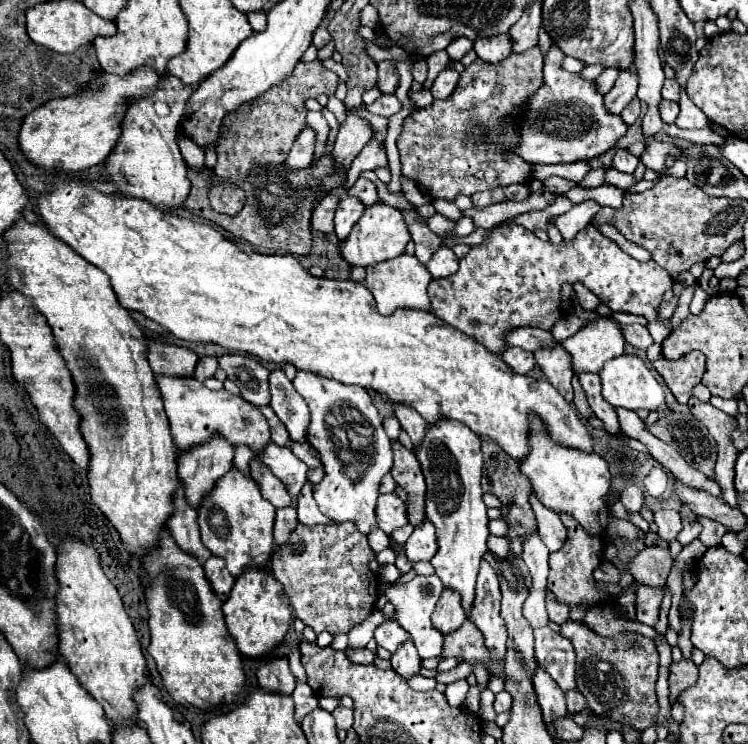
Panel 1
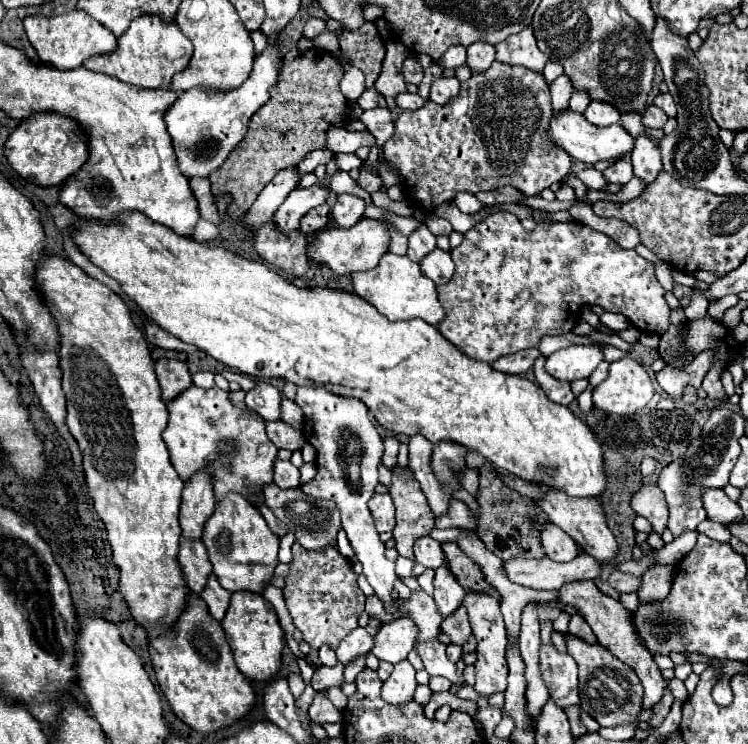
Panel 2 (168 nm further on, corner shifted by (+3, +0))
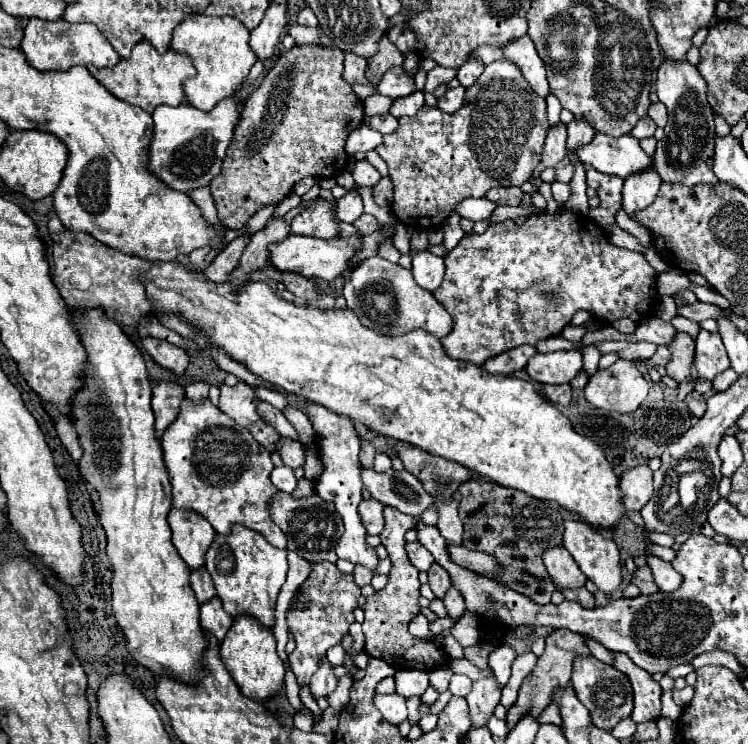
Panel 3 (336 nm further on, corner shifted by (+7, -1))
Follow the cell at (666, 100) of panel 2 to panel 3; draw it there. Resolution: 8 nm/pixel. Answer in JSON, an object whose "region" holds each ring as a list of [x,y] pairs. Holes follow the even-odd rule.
{"region":[[[661,102],[651,104],[651,106],[649,106],[649,118],[653,118],[653,122],[655,122],[659,128],[663,128],[663,126],[667,124],[667,110],[665,110],[665,106],[663,106]]]}

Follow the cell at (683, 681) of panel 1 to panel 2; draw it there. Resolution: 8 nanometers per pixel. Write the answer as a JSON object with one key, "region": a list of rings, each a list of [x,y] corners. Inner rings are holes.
{"region":[[[667,687],[665,689],[665,693],[663,693],[663,699],[653,707],[653,711],[655,711],[655,717],[649,721],[649,725],[651,727],[657,727],[657,725],[661,725],[661,721],[667,717],[667,713],[669,713],[669,709],[671,709],[671,703],[675,701],[675,697],[671,695],[671,689]]]}

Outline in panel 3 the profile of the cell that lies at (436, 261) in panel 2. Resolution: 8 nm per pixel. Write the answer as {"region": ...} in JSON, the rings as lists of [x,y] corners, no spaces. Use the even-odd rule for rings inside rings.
{"region":[[[417,252],[413,256],[413,276],[415,276],[415,282],[433,292],[439,288],[439,284],[443,282],[443,274],[445,274],[445,264],[443,264],[443,258],[441,256],[435,256],[431,252]]]}

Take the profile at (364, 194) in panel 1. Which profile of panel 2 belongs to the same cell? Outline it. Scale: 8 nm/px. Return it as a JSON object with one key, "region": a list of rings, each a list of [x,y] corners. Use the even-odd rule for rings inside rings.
{"region":[[[361,169],[361,175],[359,175],[357,183],[359,183],[367,193],[375,193],[375,191],[379,191],[379,187],[381,187],[381,179],[379,179],[377,175],[369,173],[367,169]]]}

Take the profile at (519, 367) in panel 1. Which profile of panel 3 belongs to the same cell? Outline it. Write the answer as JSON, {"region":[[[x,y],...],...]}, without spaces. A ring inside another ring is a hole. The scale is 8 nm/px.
{"region":[[[517,346],[513,350],[507,350],[499,356],[489,358],[483,368],[491,374],[513,374],[515,370],[523,370],[527,366],[527,360],[537,354],[537,350],[533,346]]]}

